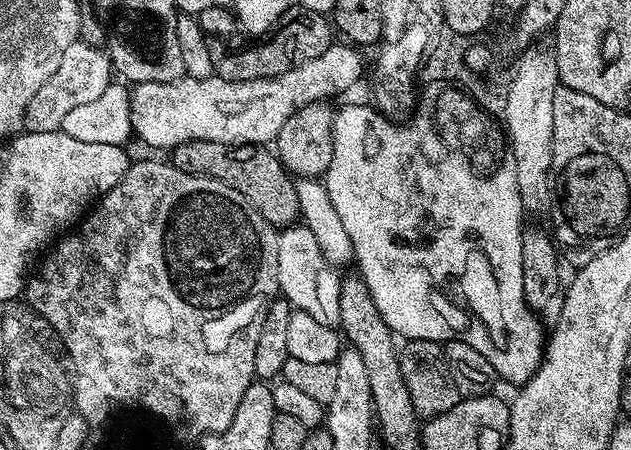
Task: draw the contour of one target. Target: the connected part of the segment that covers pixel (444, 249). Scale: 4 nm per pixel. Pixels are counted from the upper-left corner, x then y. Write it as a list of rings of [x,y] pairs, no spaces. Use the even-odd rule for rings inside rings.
[[[347,102],[344,108],[336,111],[333,122],[333,162],[329,162],[329,170],[325,177],[325,183],[329,190],[329,199],[333,202],[333,207],[337,209],[337,214],[341,222],[345,225],[345,231],[349,234],[349,242],[353,242],[355,251],[354,263],[359,264],[358,275],[363,277],[365,286],[369,286],[369,294],[373,294],[373,302],[377,305],[377,310],[381,313],[381,318],[391,327],[396,337],[408,340],[438,340],[446,342],[448,340],[460,340],[469,342],[473,350],[478,350],[493,366],[496,377],[500,381],[508,380],[514,386],[522,386],[533,378],[533,374],[539,369],[543,362],[545,351],[545,328],[539,325],[538,315],[533,314],[532,309],[527,307],[525,302],[525,286],[523,285],[523,233],[525,231],[525,213],[521,194],[517,190],[517,166],[513,162],[513,154],[509,151],[507,137],[500,131],[491,128],[487,124],[487,132],[491,132],[491,140],[483,140],[483,144],[491,144],[491,176],[487,180],[479,180],[483,172],[475,172],[475,168],[467,168],[459,156],[451,156],[451,152],[433,152],[433,168],[427,172],[427,162],[421,162],[417,166],[417,160],[413,160],[413,168],[385,168],[385,164],[369,164],[373,156],[359,146],[359,118],[361,110],[355,110],[355,102]]]

